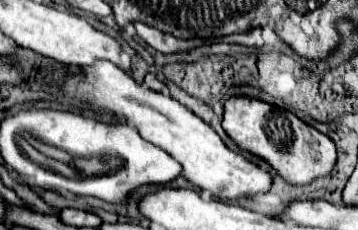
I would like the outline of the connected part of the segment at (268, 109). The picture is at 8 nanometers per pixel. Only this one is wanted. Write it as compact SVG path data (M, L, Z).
M255 97L227 99L223 129L241 149L263 157L291 185L307 185L313 179L327 175L337 161L335 143L325 133L301 121L295 113Z

